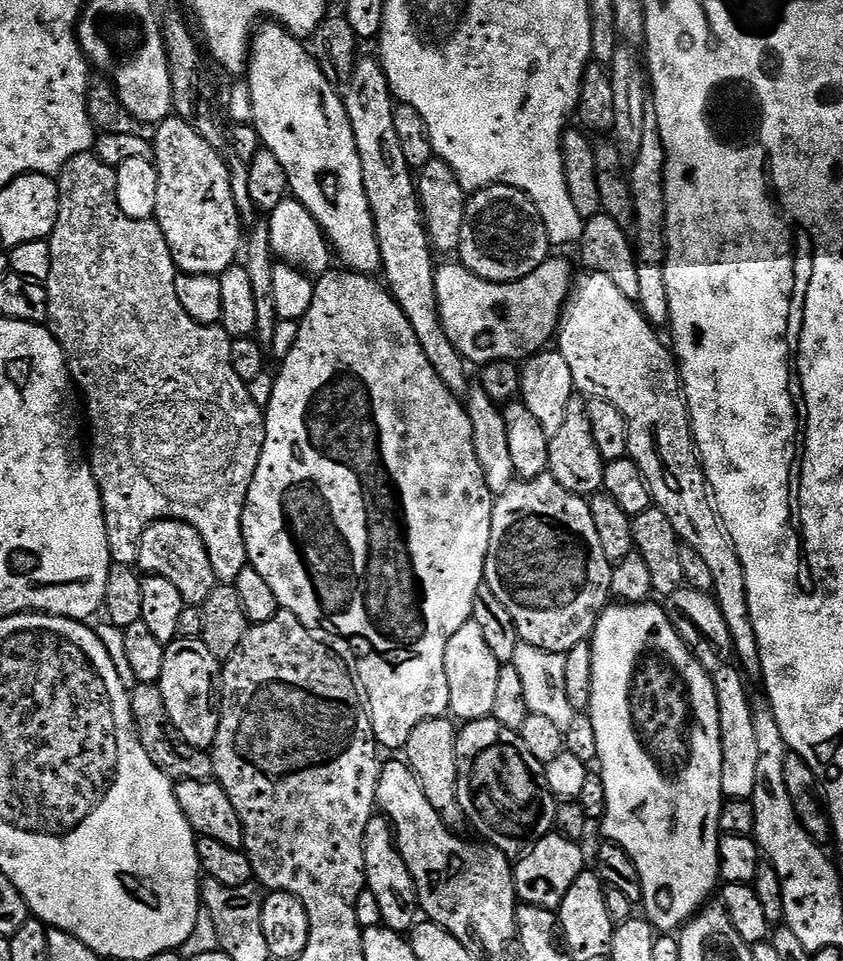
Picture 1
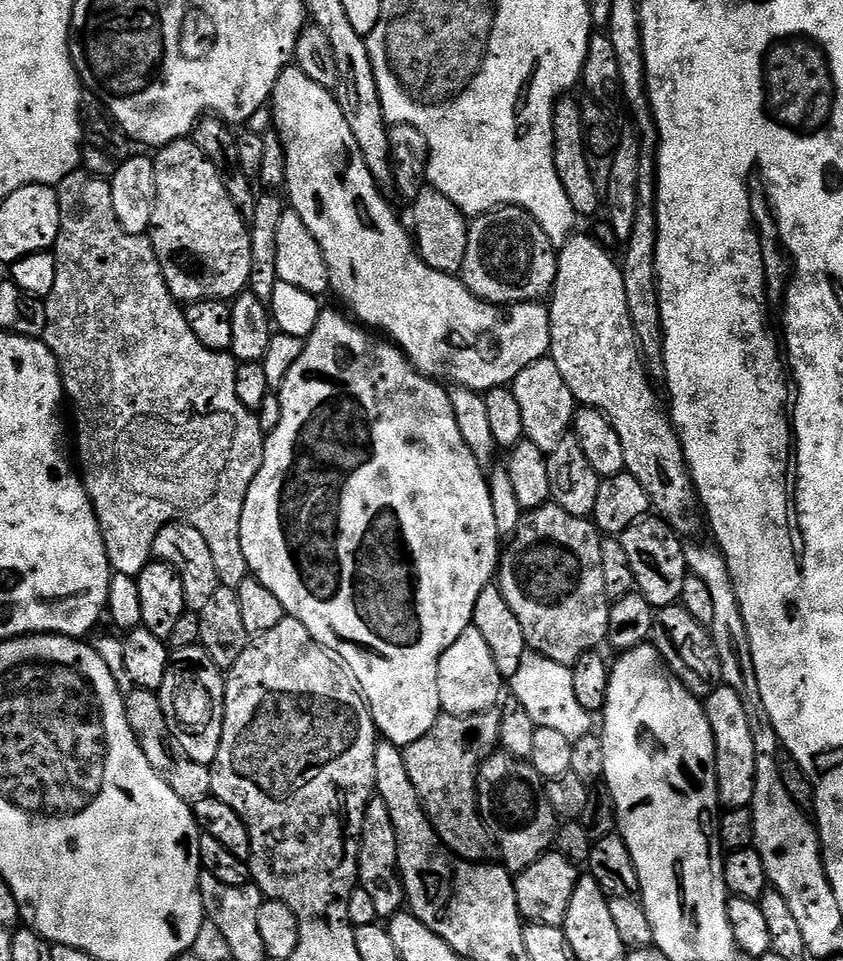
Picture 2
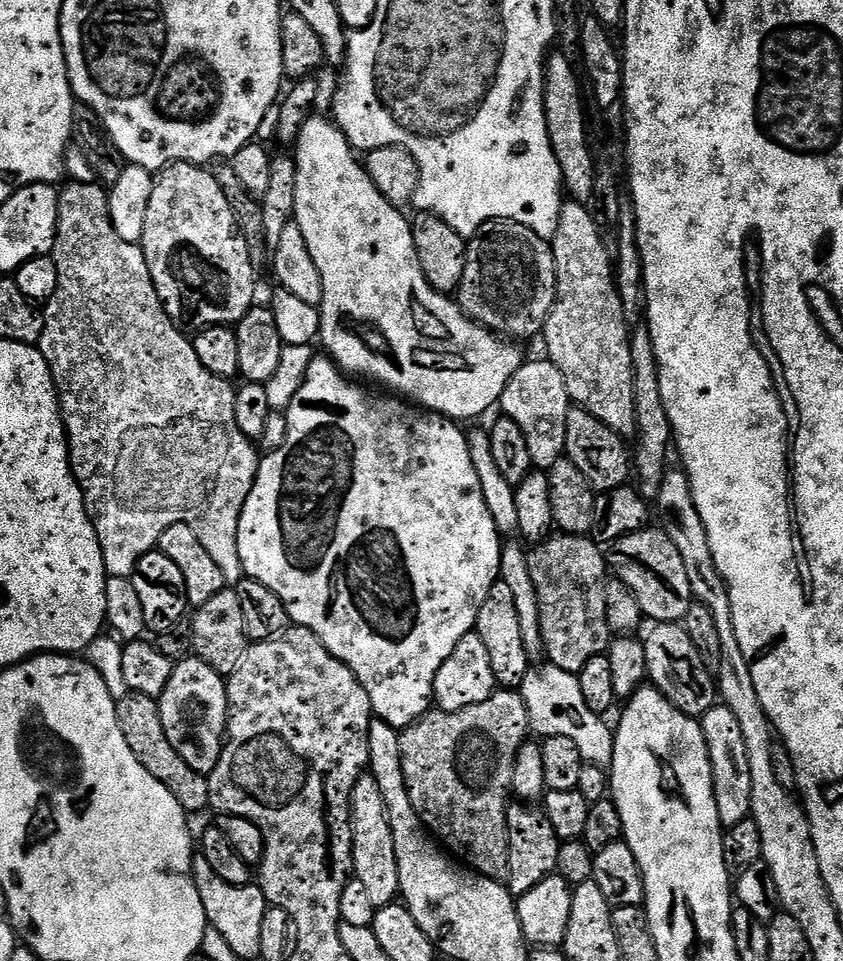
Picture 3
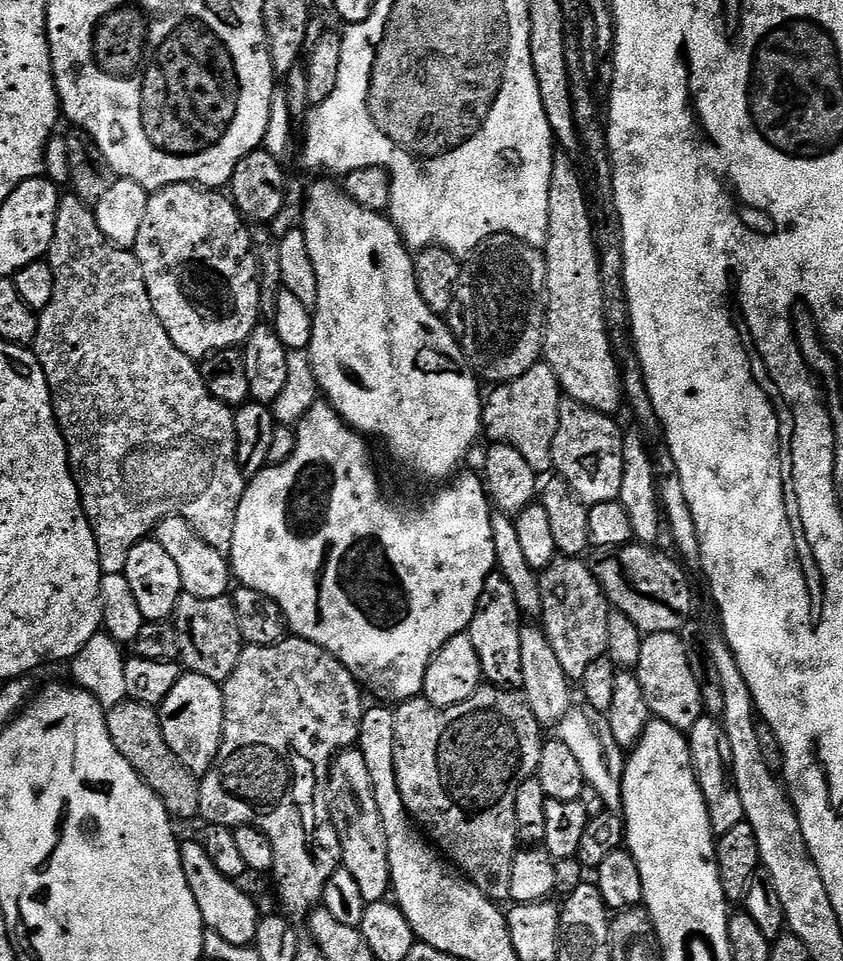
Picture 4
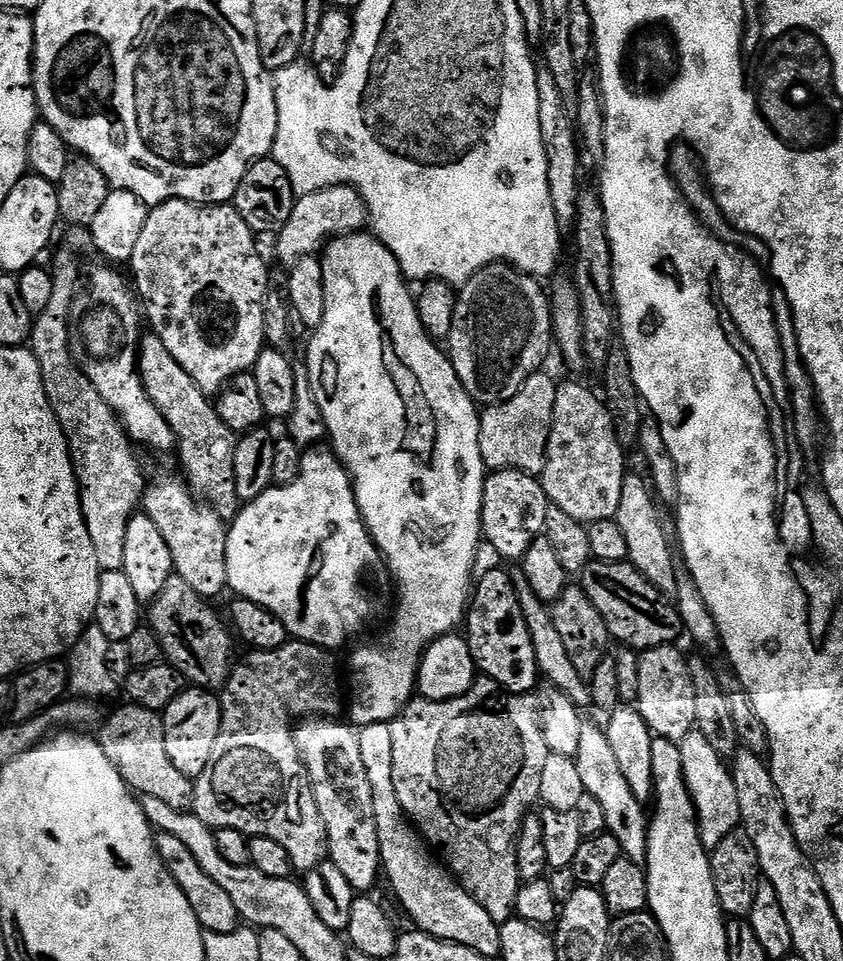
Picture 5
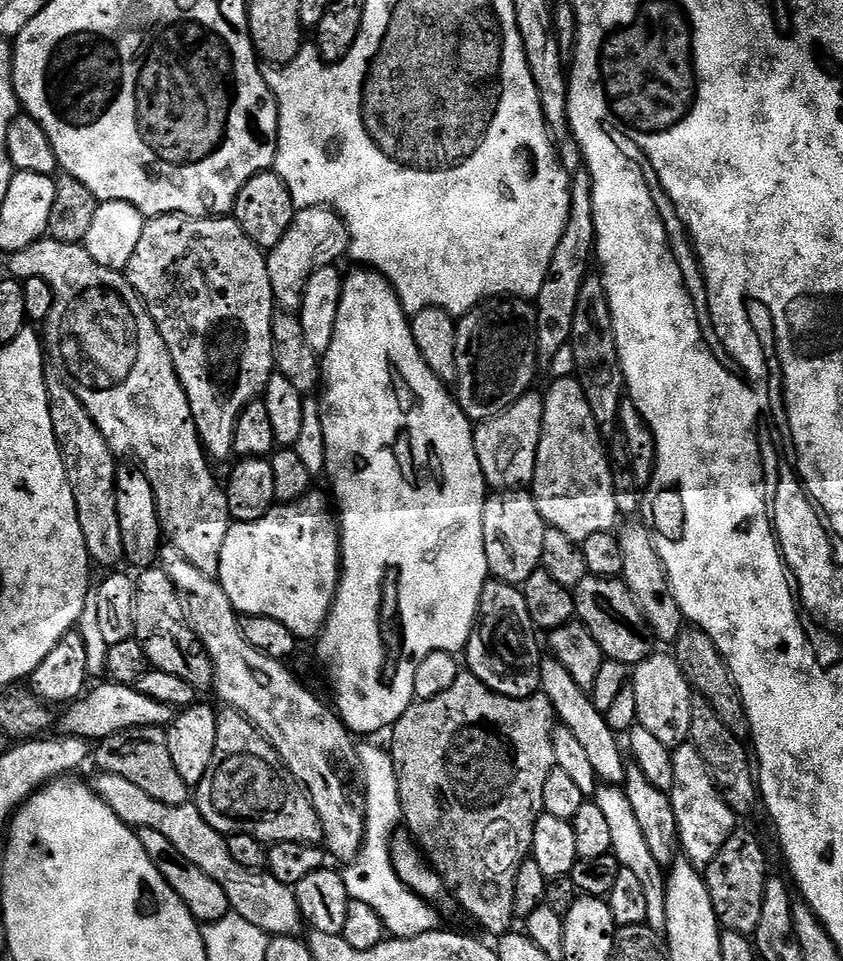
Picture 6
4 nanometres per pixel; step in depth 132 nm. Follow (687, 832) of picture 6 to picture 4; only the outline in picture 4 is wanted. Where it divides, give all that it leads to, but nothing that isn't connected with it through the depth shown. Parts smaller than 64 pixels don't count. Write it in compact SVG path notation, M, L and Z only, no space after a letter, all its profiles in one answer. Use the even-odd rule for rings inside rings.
M707 714L700 716L698 722L694 722L694 726L687 729L686 735L690 746L690 754L692 755L692 765L696 771L696 781L702 790L706 810L710 814L712 835L719 838L722 834L726 834L726 830L731 830L732 827L745 823L742 798L738 798L738 786L734 782L734 770L732 769L732 759L730 758L730 738L726 738L723 723Z

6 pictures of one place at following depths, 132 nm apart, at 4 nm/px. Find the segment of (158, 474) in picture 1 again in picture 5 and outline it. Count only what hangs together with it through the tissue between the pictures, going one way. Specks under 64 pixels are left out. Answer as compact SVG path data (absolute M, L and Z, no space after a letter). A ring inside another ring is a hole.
M69 227L67 231L64 248L68 252L60 252L56 256L56 268L52 272L54 294L46 310L35 317L30 350L42 370L42 382L48 401L62 426L68 452L72 455L72 465L80 487L82 514L86 530L90 530L90 542L94 542L98 566L101 572L118 572L122 569L126 526L141 507L146 479L144 480L144 472L136 461L137 449L133 441L128 439L128 433L120 423L119 416L104 401L102 394L94 390L92 383L84 377L70 355L72 299L82 280L82 272L80 276L80 268L76 265L76 256L82 255L87 248L91 249L93 243L88 228ZM148 334L140 341L138 371L144 381L148 397L156 403L160 413L176 435L176 448L180 452L180 468L189 489L203 503L211 506L220 519L231 522L236 519L242 502L234 486L234 450L237 437L218 418L215 403L196 385L194 378L174 362L170 350L156 337Z

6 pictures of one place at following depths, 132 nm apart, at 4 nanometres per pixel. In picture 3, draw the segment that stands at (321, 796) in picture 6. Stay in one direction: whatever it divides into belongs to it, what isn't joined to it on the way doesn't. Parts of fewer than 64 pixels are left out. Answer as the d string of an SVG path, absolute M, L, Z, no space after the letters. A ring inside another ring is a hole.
M372 775L360 776L352 791L352 871L354 878L362 882L370 902L376 908L384 908L400 896L398 858L394 850L394 834L386 814L386 802L378 782Z

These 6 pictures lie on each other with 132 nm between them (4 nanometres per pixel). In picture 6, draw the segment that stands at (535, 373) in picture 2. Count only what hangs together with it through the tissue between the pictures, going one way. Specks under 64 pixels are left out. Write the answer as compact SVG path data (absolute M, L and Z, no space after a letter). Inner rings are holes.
M529 390L519 396L502 414L475 425L472 437L474 450L478 454L478 466L482 466L485 485L492 490L509 488L523 489L531 485L536 469L538 442L542 438L542 414L544 397L536 390Z

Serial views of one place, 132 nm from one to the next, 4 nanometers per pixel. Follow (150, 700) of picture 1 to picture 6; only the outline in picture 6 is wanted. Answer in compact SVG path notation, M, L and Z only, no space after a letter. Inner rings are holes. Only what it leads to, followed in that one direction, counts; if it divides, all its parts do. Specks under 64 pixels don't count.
M131 728L122 730L110 738L99 741L94 748L94 764L100 767L101 773L118 774L118 778L127 778L134 786L139 786L150 798L158 798L158 802L166 802L166 806L178 806L189 803L190 785L182 782L182 774L178 774L174 761L170 758L170 742L167 731L163 728Z

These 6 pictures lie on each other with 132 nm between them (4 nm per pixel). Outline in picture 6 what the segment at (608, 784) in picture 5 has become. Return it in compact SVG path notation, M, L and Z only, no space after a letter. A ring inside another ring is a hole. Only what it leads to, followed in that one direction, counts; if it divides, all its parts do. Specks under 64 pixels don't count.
M597 787L594 803L601 808L602 815L608 820L612 843L611 854L616 857L621 868L631 870L642 881L646 893L648 925L656 932L663 933L666 926L666 886L668 885L666 872L658 862L654 862L654 857L650 854L650 845L642 834L642 826L635 818L634 809L630 806L623 787Z

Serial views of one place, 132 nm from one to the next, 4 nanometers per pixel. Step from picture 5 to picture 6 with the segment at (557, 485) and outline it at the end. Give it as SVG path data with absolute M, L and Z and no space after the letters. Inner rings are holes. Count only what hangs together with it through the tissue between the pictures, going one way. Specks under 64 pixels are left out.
M575 375L561 376L551 382L553 384L549 386L548 392L543 393L542 438L538 442L536 469L530 491L538 506L538 514L542 514L548 527L562 530L566 538L583 542L586 538L590 538L590 534L610 532L617 527L620 511L616 505L616 491L612 477L614 465L606 448L604 452L605 441L601 437L599 426L594 422L594 414L590 414L590 402L586 402L586 390L582 390Z

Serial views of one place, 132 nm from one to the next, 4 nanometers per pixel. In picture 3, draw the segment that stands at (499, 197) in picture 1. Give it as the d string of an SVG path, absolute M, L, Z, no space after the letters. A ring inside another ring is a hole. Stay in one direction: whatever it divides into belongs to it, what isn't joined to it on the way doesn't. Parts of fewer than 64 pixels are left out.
M488 220L470 237L467 245L466 270L458 289L458 303L464 313L501 337L516 342L524 342L527 336L539 337L556 301L556 263L551 243L513 220Z

